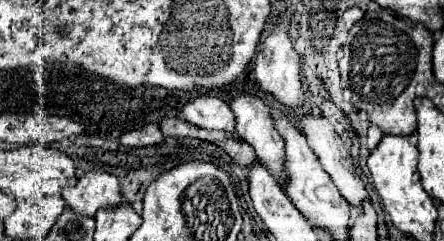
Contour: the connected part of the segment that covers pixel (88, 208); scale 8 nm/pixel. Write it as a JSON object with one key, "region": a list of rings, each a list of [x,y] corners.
{"region":[[[103,170],[85,172],[75,186],[63,188],[67,206],[85,216],[95,216],[99,208],[117,206],[121,202],[119,180]]]}

